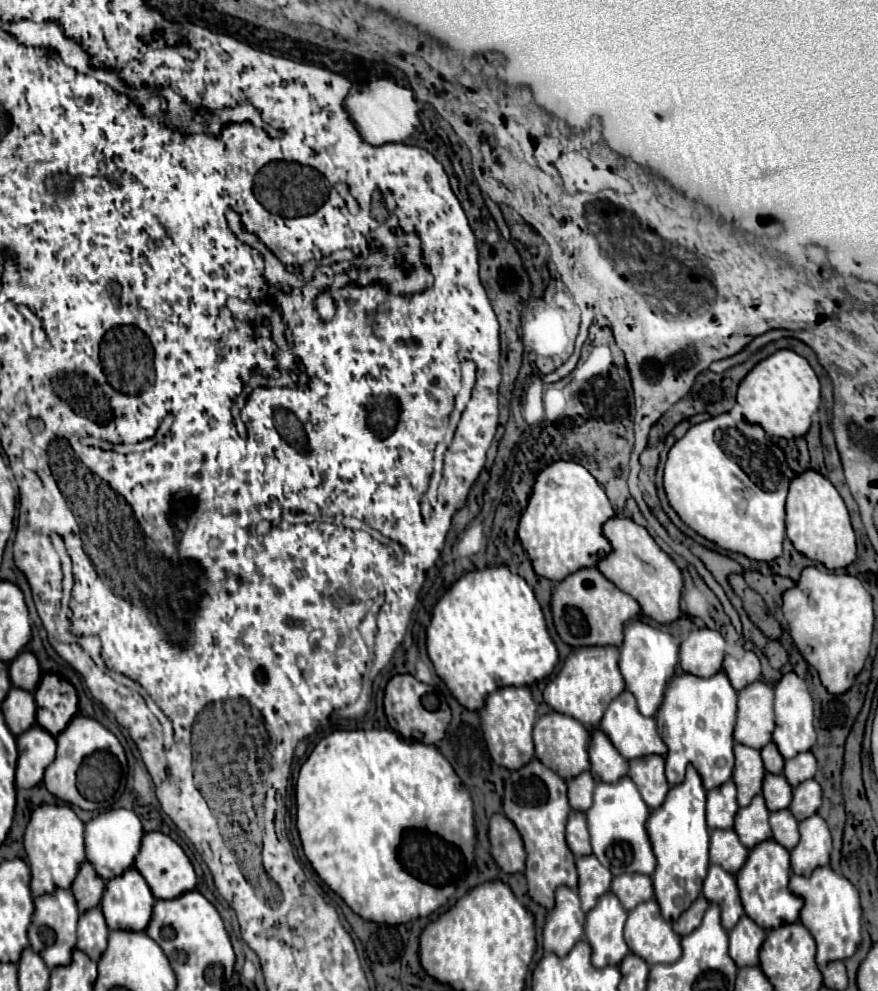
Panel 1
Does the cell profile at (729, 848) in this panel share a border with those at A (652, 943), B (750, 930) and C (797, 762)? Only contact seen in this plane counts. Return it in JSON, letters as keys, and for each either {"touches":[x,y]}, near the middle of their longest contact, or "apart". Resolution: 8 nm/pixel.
{"A":"apart","B":"apart","C":"apart"}

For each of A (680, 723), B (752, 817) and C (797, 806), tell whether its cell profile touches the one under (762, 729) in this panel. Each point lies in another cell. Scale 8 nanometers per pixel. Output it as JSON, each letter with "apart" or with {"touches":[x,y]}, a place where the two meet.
{"A":{"touches":[735,717]},"B":"apart","C":"apart"}

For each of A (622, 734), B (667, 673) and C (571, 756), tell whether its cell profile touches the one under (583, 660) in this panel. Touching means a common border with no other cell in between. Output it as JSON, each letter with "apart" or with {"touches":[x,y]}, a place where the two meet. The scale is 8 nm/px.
{"A":{"touches":[607,706]},"B":{"touches":[620,669]},"C":{"touches":[573,717]}}

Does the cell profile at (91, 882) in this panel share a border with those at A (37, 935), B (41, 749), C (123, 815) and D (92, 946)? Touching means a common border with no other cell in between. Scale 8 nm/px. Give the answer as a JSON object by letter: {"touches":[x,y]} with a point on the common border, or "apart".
{"A":{"touches":[75,900]},"B":"apart","C":{"touches":[95,870]},"D":{"touches":[89,908]}}

